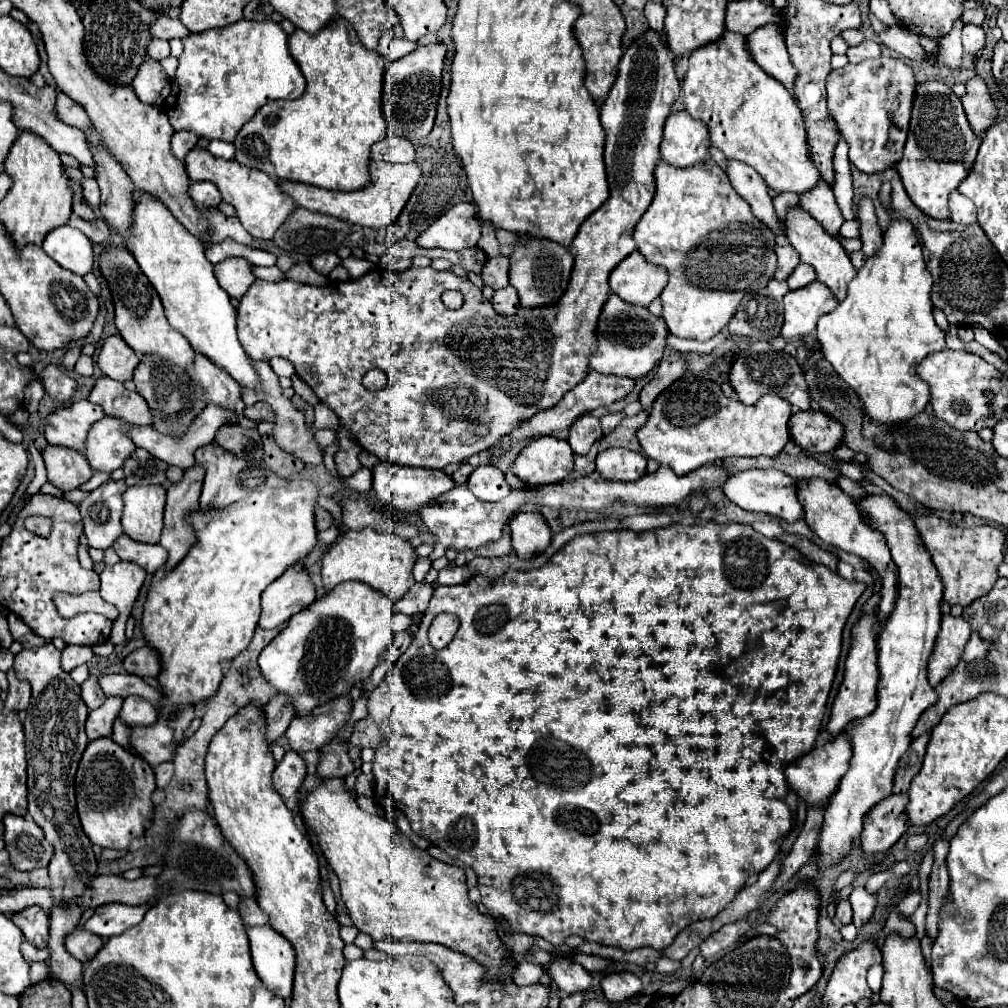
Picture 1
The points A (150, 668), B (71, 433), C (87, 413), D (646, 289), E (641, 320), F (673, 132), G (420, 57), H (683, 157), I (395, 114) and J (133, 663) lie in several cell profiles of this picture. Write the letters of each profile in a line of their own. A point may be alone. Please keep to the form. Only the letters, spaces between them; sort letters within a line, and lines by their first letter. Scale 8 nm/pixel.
A J
B C
D
E
F H
G I

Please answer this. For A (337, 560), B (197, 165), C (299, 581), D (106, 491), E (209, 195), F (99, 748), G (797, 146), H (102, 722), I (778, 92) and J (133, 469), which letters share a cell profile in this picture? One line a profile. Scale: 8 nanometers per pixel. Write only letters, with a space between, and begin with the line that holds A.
A
B
C
D
E
F
G I
H
J

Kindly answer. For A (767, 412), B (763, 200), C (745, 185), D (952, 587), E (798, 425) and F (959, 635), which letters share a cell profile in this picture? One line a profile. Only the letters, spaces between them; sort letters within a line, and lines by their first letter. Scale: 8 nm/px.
A
B C
D
E
F

